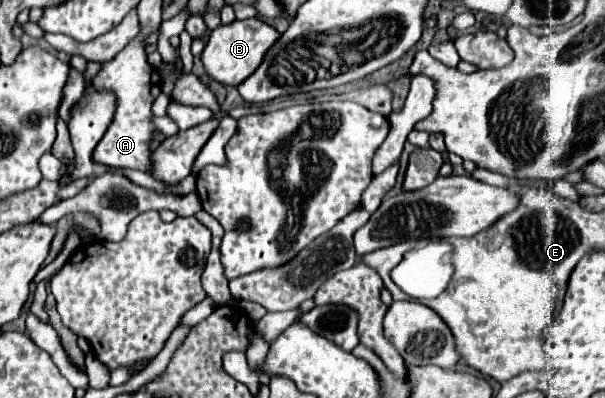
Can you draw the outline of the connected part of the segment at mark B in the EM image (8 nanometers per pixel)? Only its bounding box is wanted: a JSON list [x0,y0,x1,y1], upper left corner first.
[202,18,280,86]

